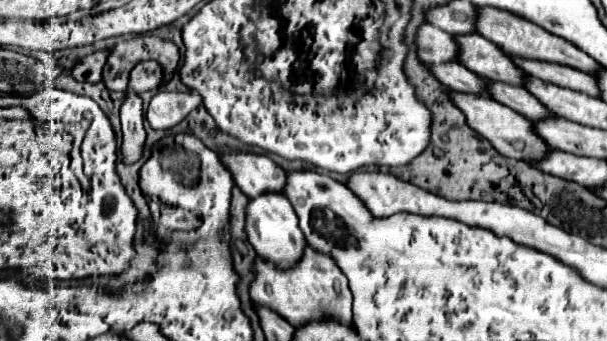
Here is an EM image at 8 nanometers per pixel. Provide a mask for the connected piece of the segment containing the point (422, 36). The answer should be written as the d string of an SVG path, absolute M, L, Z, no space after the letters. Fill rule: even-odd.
M421 24L415 36L417 56L421 62L455 62L457 60L457 44L451 34L433 28L431 24Z

